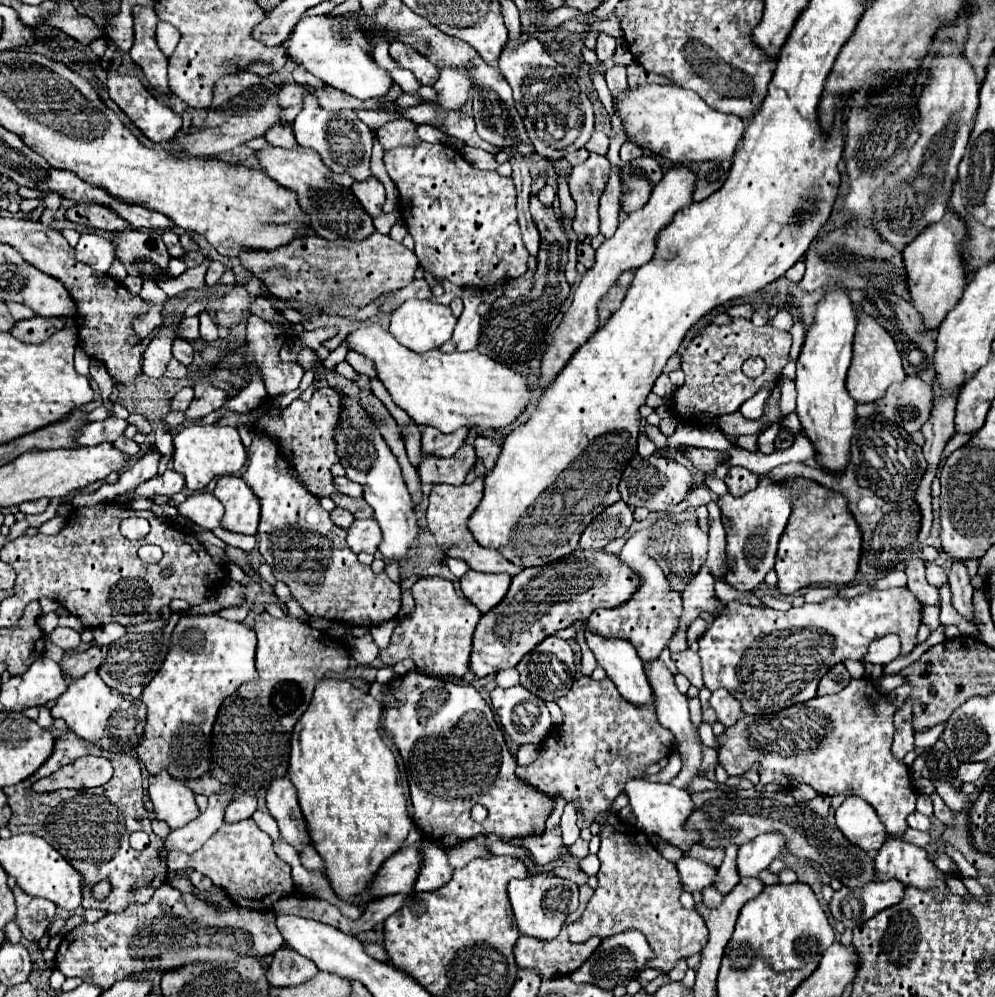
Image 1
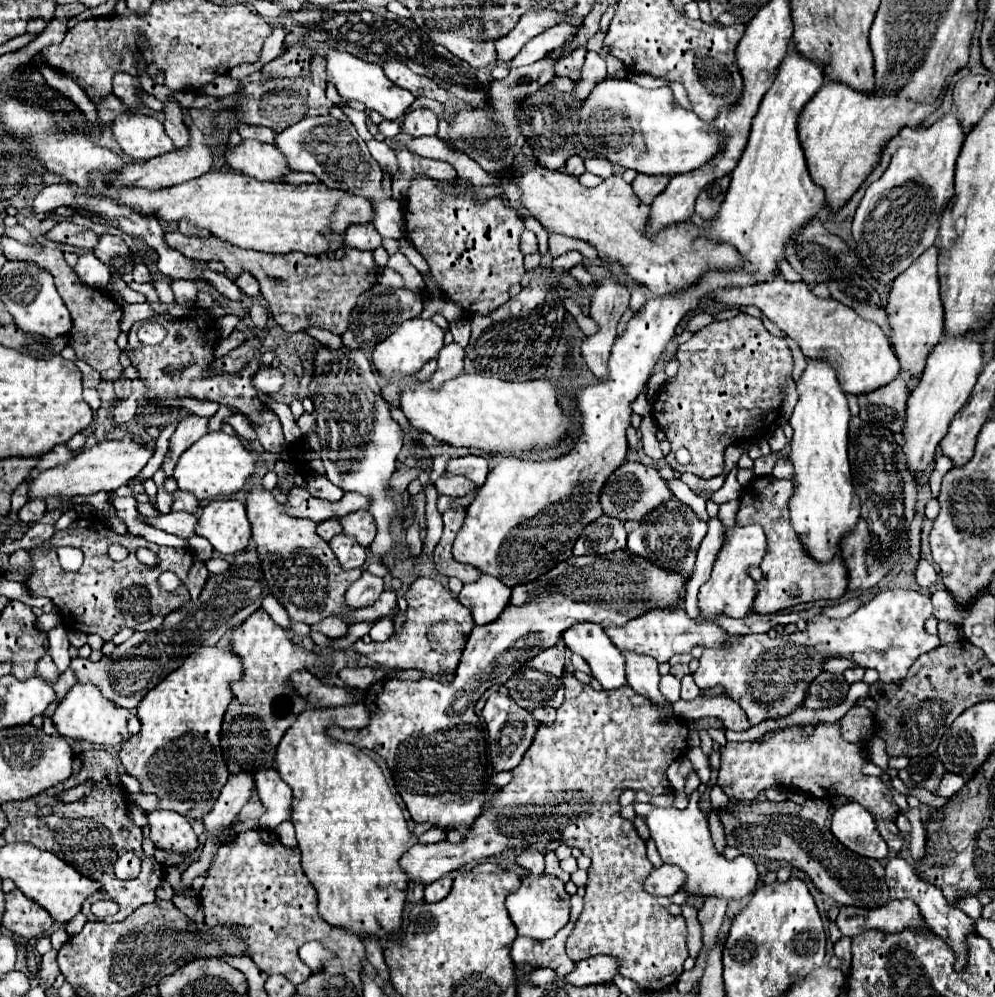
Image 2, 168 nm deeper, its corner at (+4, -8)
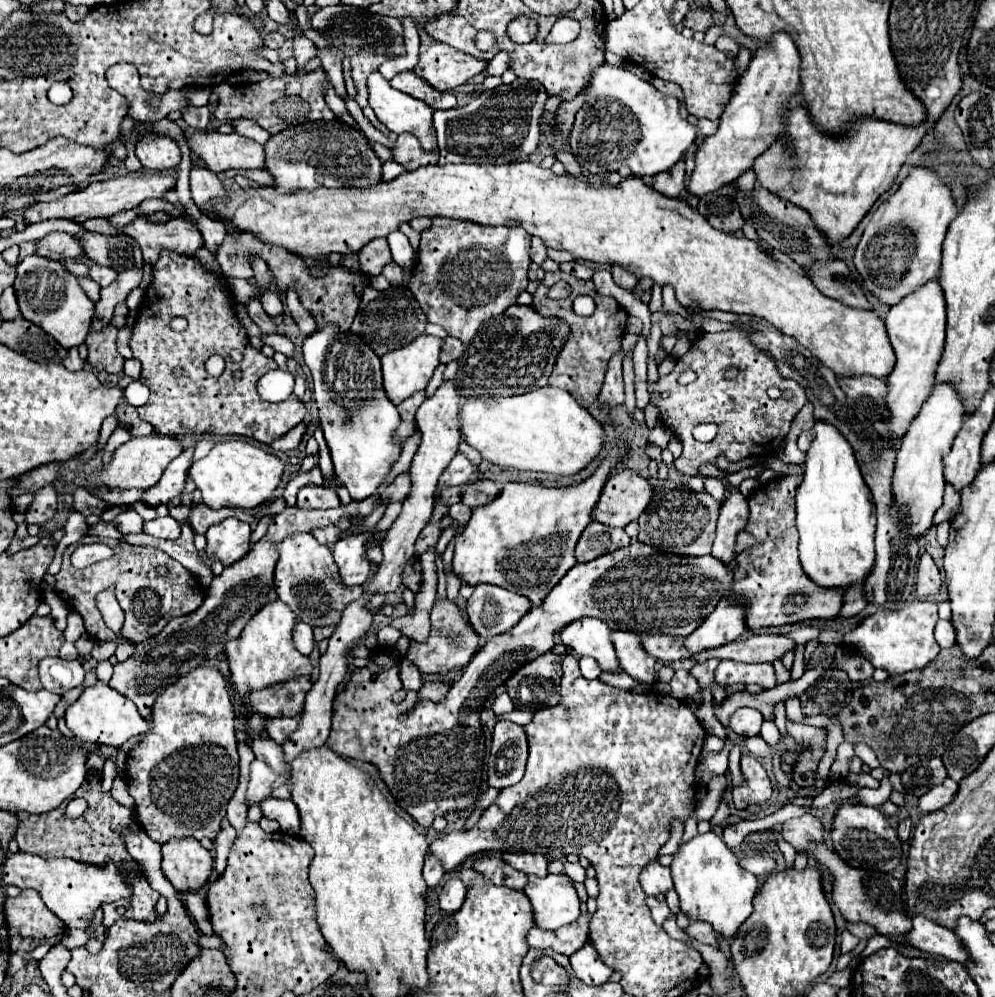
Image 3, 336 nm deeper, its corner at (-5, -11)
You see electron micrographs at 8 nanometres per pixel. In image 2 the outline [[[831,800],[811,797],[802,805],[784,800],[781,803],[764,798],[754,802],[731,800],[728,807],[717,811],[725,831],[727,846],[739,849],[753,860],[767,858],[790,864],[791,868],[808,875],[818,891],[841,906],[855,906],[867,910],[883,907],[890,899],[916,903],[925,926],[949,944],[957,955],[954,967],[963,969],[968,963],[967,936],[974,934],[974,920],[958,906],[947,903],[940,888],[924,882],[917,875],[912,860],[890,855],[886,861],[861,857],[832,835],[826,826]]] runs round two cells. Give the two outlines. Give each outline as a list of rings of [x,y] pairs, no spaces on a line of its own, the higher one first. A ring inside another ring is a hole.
[[[811,797],[802,805],[784,800],[781,803],[764,798],[754,802],[731,800],[728,807],[717,811],[725,831],[727,846],[739,849],[753,860],[767,858],[790,864],[791,868],[808,875],[818,891],[841,906],[867,910],[890,902],[885,881],[884,861],[861,857],[832,835],[826,826],[831,800]]]
[[[890,855],[890,857],[884,861],[884,866],[885,881],[886,884],[888,884],[890,898],[909,900],[916,903],[925,920],[925,926],[928,926],[929,931],[935,933],[939,939],[943,939],[943,941],[949,944],[952,951],[957,955],[954,967],[963,969],[968,963],[967,936],[976,932],[976,929],[974,929],[974,920],[968,917],[958,906],[950,906],[940,888],[934,887],[928,882],[924,882],[924,879],[921,879],[919,875],[917,875],[912,860],[900,859],[897,855]]]

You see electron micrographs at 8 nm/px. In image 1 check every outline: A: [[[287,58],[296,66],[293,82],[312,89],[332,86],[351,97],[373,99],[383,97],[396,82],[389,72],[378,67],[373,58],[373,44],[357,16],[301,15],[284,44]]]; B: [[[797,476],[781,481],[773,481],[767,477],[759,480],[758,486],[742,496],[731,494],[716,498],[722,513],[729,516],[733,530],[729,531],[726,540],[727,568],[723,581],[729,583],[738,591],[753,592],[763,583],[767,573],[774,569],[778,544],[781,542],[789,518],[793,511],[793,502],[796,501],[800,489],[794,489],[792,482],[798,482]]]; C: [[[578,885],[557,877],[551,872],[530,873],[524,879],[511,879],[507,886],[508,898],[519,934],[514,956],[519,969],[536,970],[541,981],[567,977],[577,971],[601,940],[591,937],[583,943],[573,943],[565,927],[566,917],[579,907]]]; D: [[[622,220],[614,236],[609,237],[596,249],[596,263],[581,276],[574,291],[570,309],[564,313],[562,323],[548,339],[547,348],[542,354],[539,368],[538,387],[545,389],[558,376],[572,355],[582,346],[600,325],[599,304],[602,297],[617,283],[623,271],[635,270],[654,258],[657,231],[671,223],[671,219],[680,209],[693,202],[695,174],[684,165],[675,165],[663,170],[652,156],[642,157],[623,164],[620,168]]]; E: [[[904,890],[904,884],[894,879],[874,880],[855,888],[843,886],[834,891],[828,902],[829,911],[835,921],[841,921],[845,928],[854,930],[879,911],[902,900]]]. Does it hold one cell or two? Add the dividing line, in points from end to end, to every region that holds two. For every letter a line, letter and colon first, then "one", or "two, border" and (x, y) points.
A: two, border (296, 66), (301, 66), (328, 85)
B: one
C: two, border (564, 927), (560, 929), (555, 938), (549, 940), (543, 941), (523, 934), (521, 936)
D: two, border (665, 170), (660, 180), (651, 189), (645, 203), (636, 210), (627, 212), (624, 215)
E: one

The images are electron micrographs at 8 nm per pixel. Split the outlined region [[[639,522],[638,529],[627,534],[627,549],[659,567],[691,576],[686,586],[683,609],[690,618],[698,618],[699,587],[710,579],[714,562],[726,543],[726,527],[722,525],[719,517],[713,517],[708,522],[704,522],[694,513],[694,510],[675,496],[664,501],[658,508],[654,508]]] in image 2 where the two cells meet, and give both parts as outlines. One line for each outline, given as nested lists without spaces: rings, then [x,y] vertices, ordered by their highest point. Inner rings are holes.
[[[672,496],[658,508],[654,508],[642,518],[638,529],[627,534],[627,549],[641,555],[669,571],[691,576],[695,567],[700,542],[706,536],[707,522],[700,519],[694,510]]]
[[[713,517],[707,522],[706,536],[700,542],[695,567],[686,586],[686,595],[683,604],[684,611],[692,619],[699,616],[697,607],[699,587],[702,587],[710,579],[714,562],[719,551],[726,543],[726,530],[719,517]]]

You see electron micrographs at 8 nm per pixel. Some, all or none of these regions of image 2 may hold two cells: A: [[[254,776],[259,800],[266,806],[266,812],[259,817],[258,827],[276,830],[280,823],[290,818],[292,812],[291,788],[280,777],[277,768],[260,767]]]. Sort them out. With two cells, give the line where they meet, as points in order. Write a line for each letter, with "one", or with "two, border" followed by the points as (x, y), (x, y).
A: one

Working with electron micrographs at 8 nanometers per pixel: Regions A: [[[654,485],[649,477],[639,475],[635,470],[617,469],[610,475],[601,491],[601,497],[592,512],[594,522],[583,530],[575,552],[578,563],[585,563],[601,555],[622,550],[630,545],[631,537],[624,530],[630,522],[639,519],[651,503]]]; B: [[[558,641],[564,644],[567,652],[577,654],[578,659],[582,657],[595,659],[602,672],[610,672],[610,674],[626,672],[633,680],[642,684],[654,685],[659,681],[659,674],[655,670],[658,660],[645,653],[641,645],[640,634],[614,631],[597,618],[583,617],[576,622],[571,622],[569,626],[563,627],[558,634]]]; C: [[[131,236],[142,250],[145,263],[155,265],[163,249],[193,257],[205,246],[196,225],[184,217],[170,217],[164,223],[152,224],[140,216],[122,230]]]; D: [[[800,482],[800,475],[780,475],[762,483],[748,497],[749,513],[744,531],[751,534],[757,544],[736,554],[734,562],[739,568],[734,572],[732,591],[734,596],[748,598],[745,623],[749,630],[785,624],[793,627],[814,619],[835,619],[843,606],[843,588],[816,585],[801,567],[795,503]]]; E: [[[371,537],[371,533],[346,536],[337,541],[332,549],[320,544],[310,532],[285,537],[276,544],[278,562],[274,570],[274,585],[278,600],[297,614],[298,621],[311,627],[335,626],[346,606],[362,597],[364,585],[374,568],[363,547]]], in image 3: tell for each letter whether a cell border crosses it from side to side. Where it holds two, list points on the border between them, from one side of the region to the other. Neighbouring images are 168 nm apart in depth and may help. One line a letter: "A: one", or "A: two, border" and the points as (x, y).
A: two, border (594, 521), (600, 521), (613, 527), (620, 526), (623, 529)
B: two, border (613, 630), (611, 641), (619, 664), (624, 671)
C: one
D: one
E: two, border (332, 549), (332, 558), (338, 568), (340, 578), (349, 585), (363, 585)

